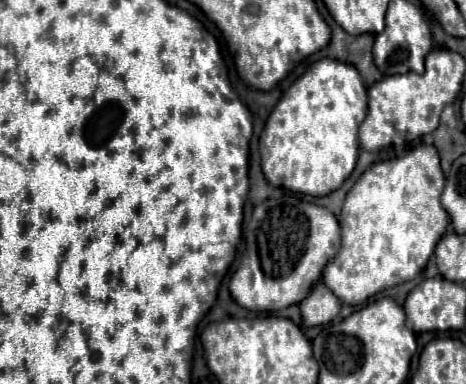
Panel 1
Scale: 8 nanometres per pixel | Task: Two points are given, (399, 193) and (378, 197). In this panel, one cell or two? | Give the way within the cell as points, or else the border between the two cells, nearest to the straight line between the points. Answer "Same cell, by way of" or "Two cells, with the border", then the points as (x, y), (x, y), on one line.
Same cell, by way of (388, 197)

